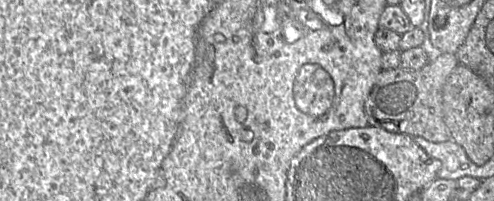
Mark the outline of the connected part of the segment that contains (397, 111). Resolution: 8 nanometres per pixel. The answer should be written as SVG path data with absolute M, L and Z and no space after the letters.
M443 53L420 70L382 70L364 104L368 124L389 132L420 136L434 143L451 140L443 119L443 88L459 64L456 54Z

